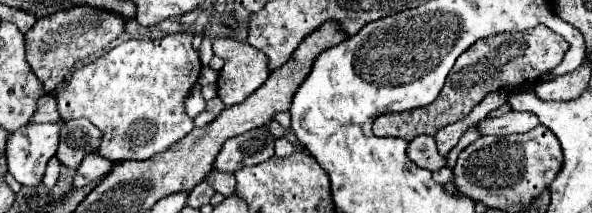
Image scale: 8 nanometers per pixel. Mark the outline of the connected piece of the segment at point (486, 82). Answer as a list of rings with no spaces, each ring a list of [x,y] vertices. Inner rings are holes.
[[[538,25],[524,33],[502,33],[500,37],[488,37],[488,41],[478,41],[456,59],[456,65],[446,77],[446,83],[438,95],[438,99],[422,109],[410,109],[402,113],[386,113],[374,121],[376,137],[400,137],[404,141],[412,141],[418,133],[436,135],[448,123],[456,123],[466,117],[490,91],[504,87],[526,87],[536,83],[544,73],[550,73],[568,51],[566,41],[556,35],[552,29],[544,29]]]

